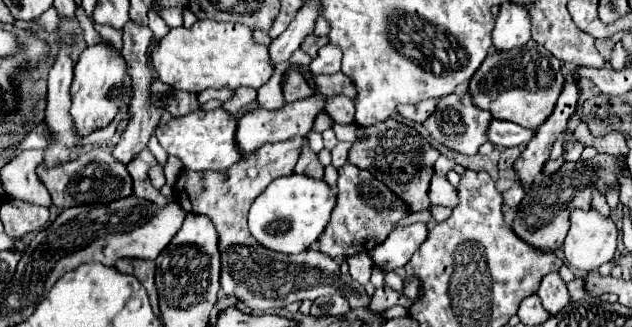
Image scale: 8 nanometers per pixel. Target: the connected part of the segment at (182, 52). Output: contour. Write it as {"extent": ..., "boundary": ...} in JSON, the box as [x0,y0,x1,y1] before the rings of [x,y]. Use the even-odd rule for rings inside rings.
{"extent":[151,20,271,92],"boundary":[[[197,20],[191,28],[171,28],[153,48],[151,62],[157,78],[173,90],[203,92],[205,88],[261,88],[271,78],[269,50],[253,42],[251,28],[231,22]]]}

